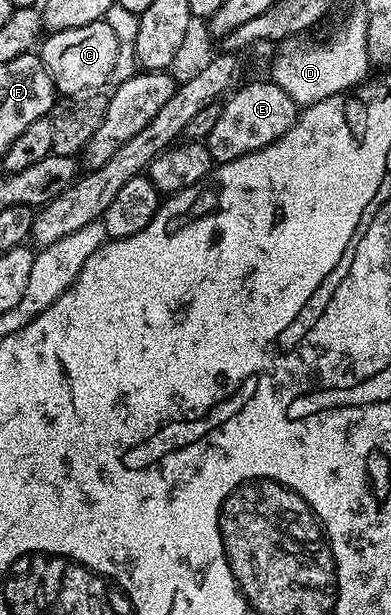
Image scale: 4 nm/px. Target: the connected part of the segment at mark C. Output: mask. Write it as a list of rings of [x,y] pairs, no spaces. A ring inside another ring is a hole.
[[[106,19],[89,22],[89,26],[73,26],[60,32],[50,33],[42,41],[43,65],[55,80],[55,91],[60,97],[74,98],[94,93],[103,83],[108,83],[117,62],[117,34]],[[47,40],[47,41],[46,41]],[[43,48],[43,49],[42,49]]]

